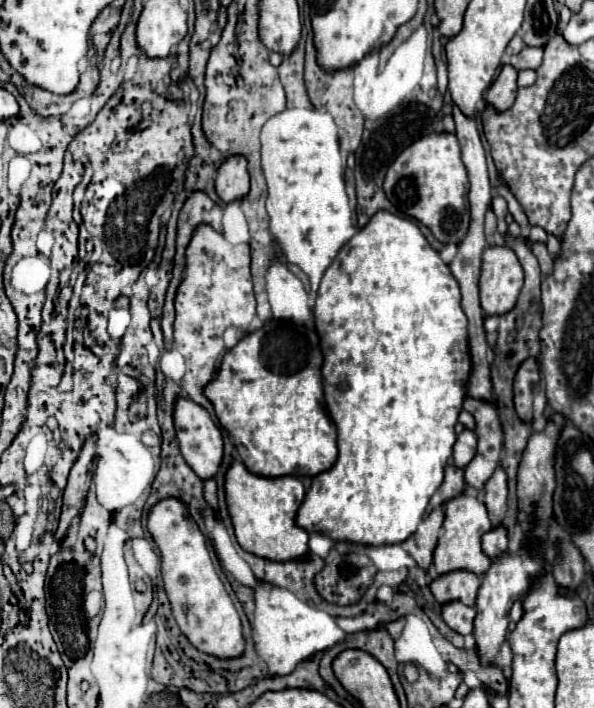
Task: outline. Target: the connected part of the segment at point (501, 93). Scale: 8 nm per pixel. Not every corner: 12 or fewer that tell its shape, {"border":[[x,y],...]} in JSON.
{"border":[[503,65],[485,101],[507,111],[517,95],[517,71]]}

